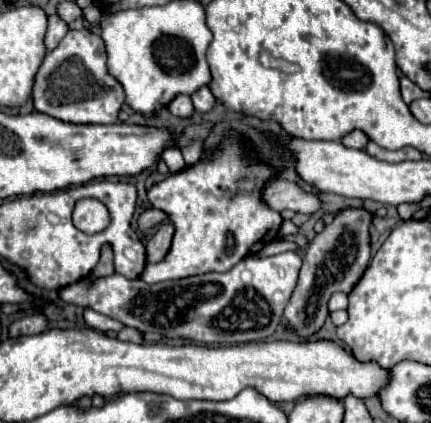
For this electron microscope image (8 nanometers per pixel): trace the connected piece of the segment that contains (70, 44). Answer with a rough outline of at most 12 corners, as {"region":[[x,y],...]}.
{"region":[[69,31],[31,101],[65,123],[117,123],[125,89],[105,41]]}

